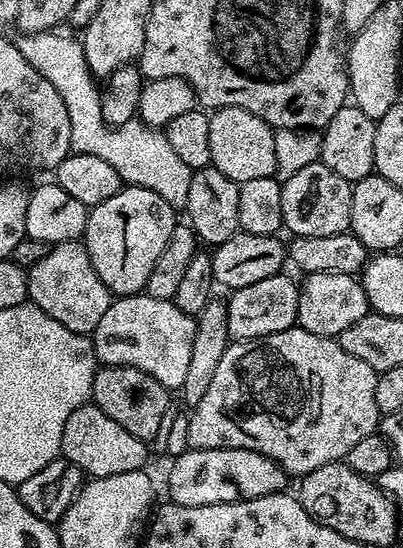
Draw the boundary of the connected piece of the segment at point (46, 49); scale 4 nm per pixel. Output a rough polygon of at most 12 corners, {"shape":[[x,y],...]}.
{"shape":[[26,34],[27,64],[63,96],[72,153],[184,208],[194,170],[160,129],[105,123],[80,41]]}

